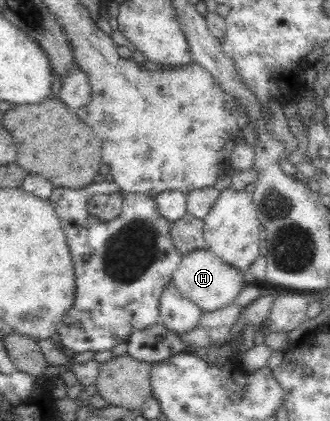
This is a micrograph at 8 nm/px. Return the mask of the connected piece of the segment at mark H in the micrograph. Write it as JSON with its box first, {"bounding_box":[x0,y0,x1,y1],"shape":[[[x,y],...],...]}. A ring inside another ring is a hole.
{"bounding_box":[172,249,249,313],"shape":[[[196,249],[182,256],[179,267],[172,275],[173,285],[203,313],[227,307],[235,301],[242,289],[249,283],[243,280],[243,270],[225,263],[209,249]]]}

